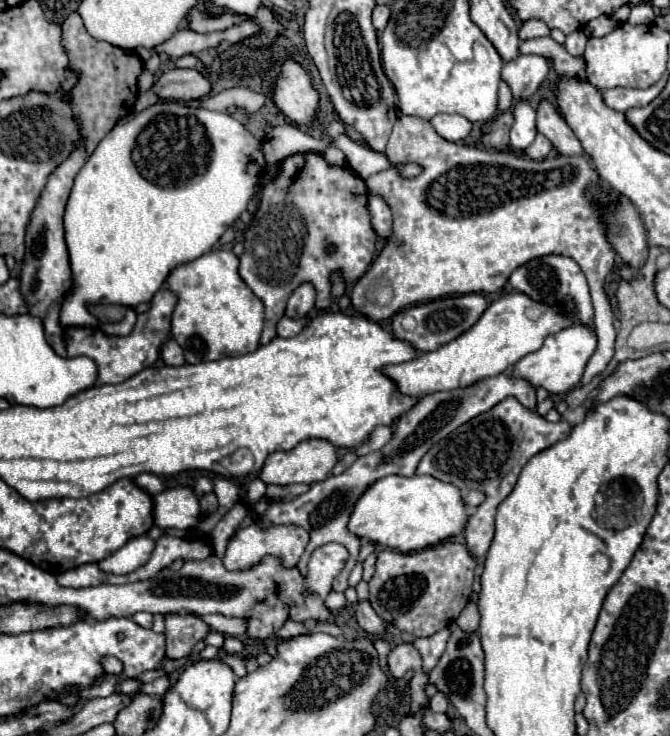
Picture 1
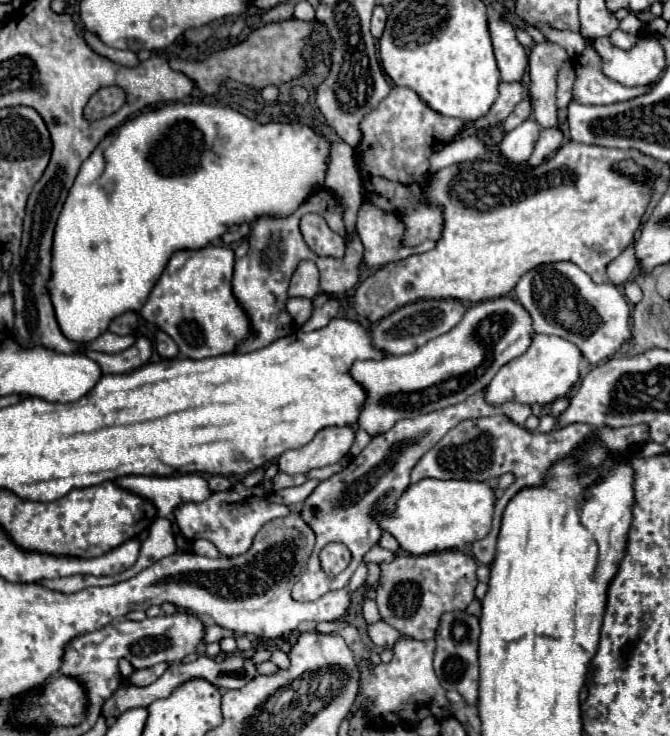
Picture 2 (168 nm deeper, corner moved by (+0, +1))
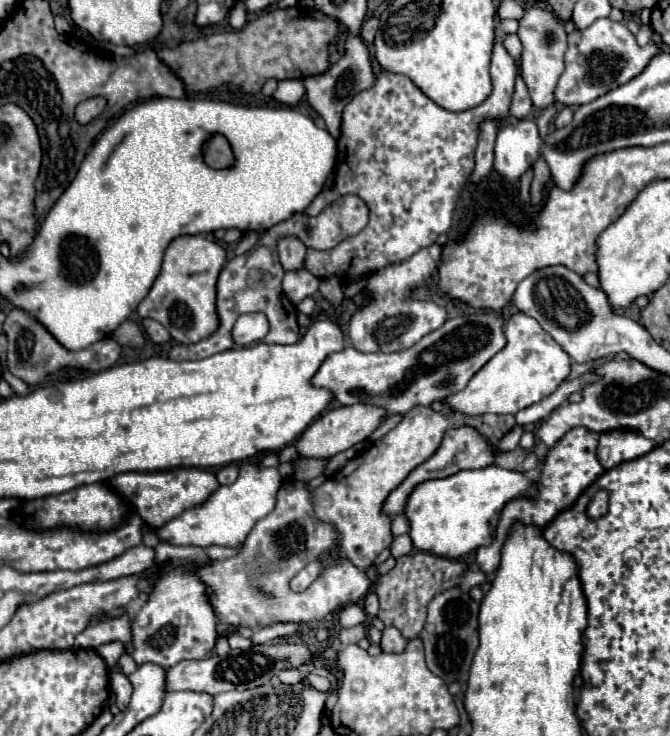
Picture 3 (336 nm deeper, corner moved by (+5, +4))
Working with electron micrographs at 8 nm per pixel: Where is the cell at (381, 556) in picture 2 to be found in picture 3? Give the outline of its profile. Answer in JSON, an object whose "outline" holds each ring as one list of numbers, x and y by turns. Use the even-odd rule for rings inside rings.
{"outline":[[407,534,393,538,393,542,391,542,391,556,393,558,403,556,403,554,409,554,411,550,413,550,413,546,411,546,411,540,407,538]]}

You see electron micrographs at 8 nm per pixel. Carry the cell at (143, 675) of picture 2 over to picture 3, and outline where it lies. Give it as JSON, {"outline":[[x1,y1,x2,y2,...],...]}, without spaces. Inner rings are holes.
{"outline":[[111,672,111,676,109,676,109,686,111,686,111,690,113,690,115,696,117,696,117,706,119,706,119,710,125,710,129,698,131,698,131,690,133,690,133,684,131,684,129,676,125,676,123,672]]}

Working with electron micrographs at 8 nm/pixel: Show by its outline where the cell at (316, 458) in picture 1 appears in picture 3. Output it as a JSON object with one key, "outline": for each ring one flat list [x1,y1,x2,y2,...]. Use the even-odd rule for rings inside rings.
{"outline":[[343,406,325,412,319,416,295,442,295,448,299,456,303,458,317,458,317,460,329,460,335,454,349,450,357,442,363,442,369,438,369,434,383,422,383,410,375,406]]}

